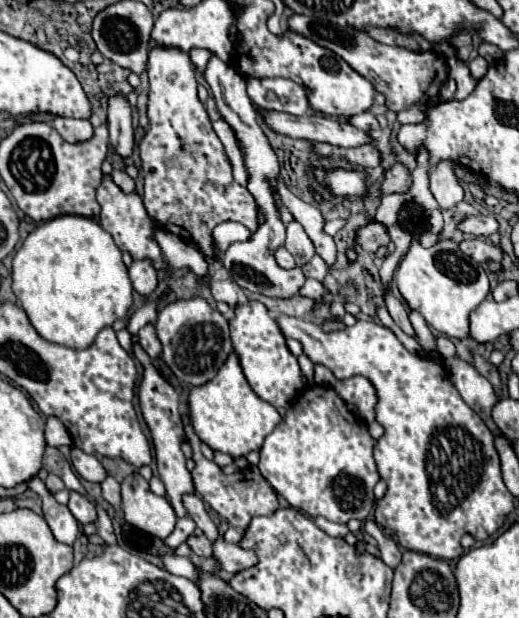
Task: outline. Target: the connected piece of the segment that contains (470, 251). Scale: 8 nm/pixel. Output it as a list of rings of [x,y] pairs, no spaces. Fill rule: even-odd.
[[[478,238],[460,242],[460,250],[476,262],[486,262],[486,260],[500,262],[502,260],[502,250],[498,246],[492,246],[490,242],[484,242],[484,240],[478,240]]]

